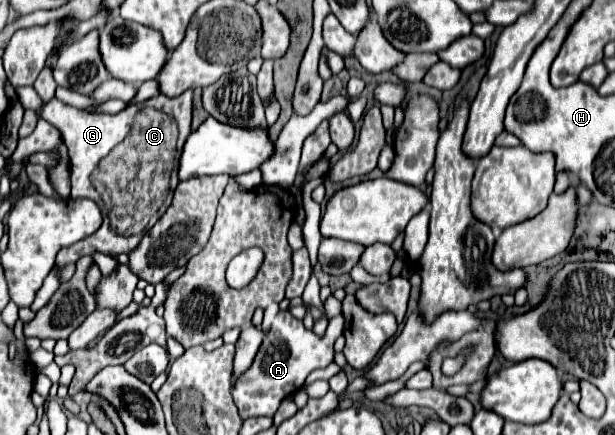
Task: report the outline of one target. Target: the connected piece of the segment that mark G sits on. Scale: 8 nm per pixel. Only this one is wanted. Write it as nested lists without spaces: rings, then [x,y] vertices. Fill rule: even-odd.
[[[30,85],[16,87],[16,95],[18,95],[18,101],[22,103],[24,109],[40,111],[42,119],[46,119],[48,123],[52,123],[54,127],[60,129],[62,141],[68,147],[68,157],[70,157],[70,183],[72,183],[70,197],[76,199],[76,197],[94,195],[94,199],[98,199],[98,193],[96,193],[96,189],[92,189],[92,183],[90,183],[92,169],[98,165],[98,161],[102,157],[106,157],[128,135],[128,129],[130,129],[136,113],[147,103],[129,103],[126,109],[122,109],[122,111],[114,113],[114,115],[90,115],[90,113],[86,113],[82,109],[64,105],[64,103],[60,103],[56,99],[48,101],[48,105],[40,105],[40,97],[36,97],[36,91]]]

